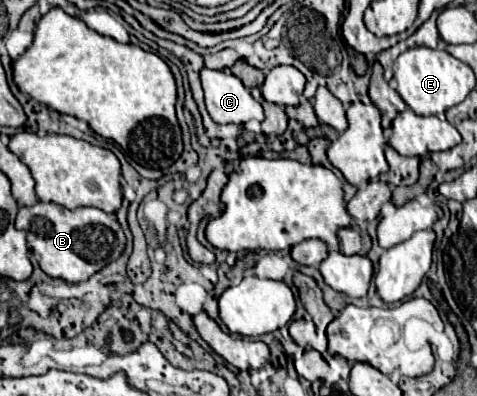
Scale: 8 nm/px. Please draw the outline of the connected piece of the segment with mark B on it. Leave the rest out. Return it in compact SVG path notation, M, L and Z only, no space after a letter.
M36 201L30 207L20 207L16 227L26 231L28 247L38 259L40 269L50 277L60 277L68 283L90 279L110 261L118 259L124 251L126 237L114 215L96 207L66 209L58 203Z

